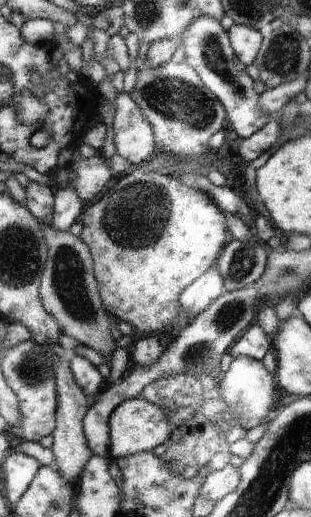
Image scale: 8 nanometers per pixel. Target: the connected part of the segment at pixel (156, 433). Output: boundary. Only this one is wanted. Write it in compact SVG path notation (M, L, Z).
M142 397L126 400L110 416L110 457L114 460L136 453L150 452L167 442L169 437L170 428L165 411Z

